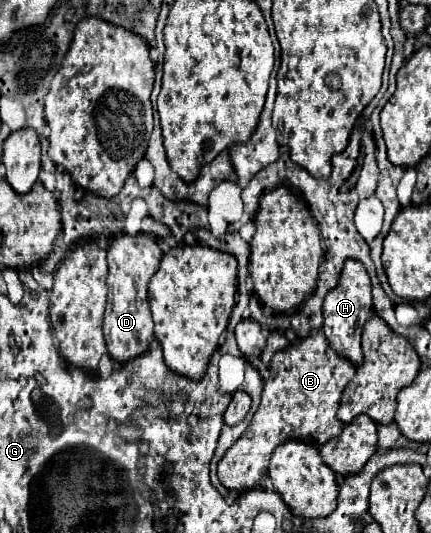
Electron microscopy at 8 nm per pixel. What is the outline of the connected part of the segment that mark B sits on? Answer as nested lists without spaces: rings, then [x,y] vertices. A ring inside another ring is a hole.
[[[313,330],[307,338],[275,352],[269,378],[265,380],[261,404],[253,416],[251,426],[243,436],[225,452],[219,462],[219,482],[237,492],[257,488],[267,474],[269,458],[273,450],[289,440],[301,440],[305,444],[321,446],[327,440],[339,436],[343,424],[335,418],[341,392],[355,376],[355,366],[347,358],[341,358],[323,336],[321,330]]]

